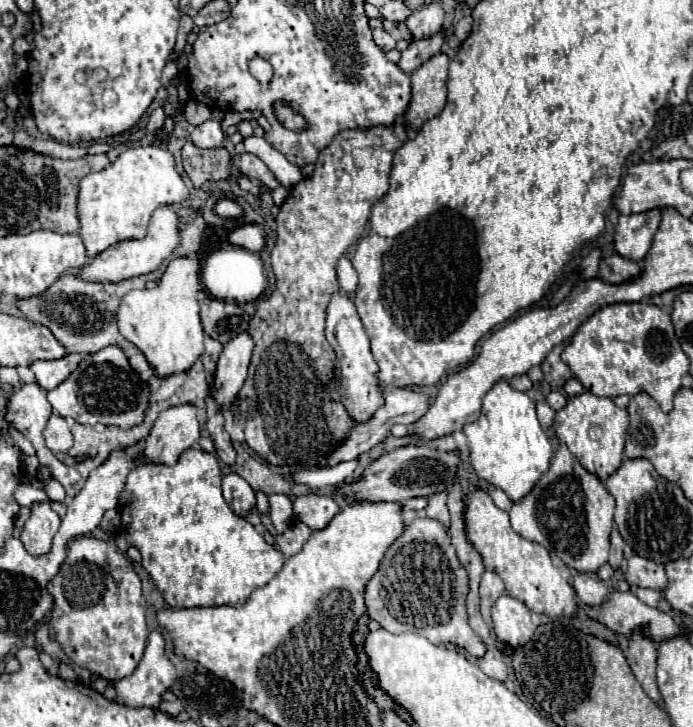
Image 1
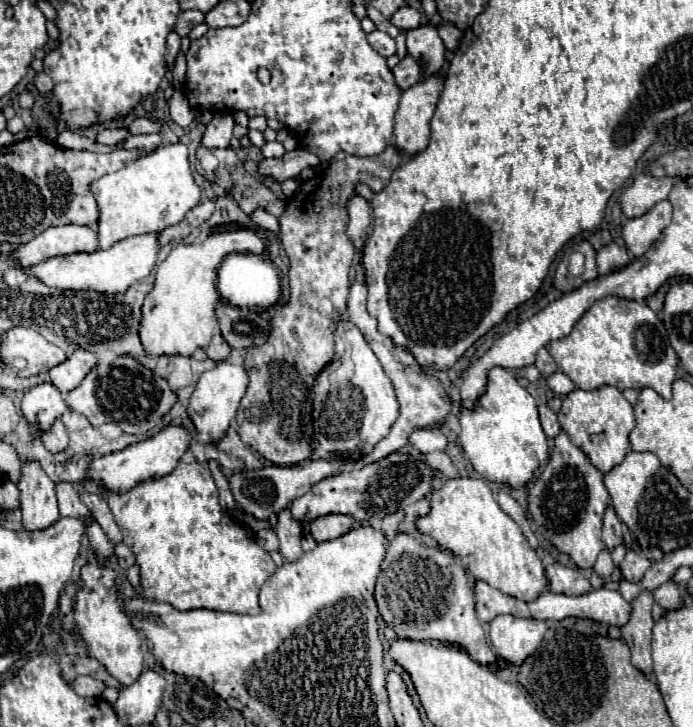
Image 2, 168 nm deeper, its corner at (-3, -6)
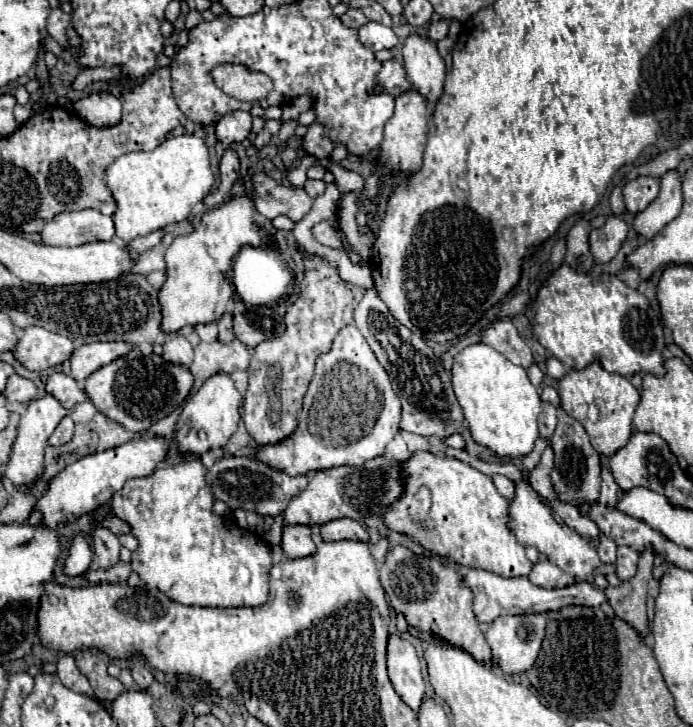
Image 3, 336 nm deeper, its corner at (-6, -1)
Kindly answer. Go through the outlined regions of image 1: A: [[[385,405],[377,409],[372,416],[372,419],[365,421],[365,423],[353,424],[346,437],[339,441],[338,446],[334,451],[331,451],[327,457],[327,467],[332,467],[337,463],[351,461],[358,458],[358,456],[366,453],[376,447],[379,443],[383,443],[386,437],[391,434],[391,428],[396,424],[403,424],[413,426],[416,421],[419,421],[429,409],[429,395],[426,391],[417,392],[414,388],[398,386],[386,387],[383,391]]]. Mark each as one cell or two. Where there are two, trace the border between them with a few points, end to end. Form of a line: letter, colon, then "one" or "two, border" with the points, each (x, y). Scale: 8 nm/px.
A: one

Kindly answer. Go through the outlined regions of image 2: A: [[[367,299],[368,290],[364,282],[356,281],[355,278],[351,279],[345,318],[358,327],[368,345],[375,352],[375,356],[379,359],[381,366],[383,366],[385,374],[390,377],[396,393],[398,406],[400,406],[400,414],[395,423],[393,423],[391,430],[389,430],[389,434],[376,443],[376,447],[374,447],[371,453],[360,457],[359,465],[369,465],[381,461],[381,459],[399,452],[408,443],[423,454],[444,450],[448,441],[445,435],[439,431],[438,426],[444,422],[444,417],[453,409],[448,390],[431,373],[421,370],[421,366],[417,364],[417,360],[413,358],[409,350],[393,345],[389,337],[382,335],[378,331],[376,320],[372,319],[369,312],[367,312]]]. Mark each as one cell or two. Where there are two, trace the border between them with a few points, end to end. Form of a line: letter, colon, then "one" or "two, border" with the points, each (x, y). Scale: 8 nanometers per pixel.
A: two, border (437, 428), (414, 429), (407, 436), (408, 442)

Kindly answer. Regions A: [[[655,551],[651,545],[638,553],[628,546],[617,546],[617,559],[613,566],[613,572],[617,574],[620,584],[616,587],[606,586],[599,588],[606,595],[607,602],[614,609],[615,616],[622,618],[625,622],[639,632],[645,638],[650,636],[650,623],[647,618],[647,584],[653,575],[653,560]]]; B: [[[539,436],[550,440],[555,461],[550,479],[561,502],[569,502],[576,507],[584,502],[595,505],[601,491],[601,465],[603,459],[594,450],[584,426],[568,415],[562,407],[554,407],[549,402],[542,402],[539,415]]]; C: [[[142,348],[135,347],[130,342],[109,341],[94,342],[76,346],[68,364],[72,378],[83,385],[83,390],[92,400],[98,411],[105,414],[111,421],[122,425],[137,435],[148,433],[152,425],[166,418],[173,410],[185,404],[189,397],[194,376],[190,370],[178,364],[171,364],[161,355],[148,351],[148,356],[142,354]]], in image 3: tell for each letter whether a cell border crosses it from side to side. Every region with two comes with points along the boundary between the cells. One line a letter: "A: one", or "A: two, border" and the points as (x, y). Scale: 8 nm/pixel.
A: two, border (639, 553), (637, 555), (635, 574), (627, 580), (620, 581)
B: two, border (557, 408), (556, 425), (549, 439)
C: two, border (134, 348), (102, 365), (81, 383)

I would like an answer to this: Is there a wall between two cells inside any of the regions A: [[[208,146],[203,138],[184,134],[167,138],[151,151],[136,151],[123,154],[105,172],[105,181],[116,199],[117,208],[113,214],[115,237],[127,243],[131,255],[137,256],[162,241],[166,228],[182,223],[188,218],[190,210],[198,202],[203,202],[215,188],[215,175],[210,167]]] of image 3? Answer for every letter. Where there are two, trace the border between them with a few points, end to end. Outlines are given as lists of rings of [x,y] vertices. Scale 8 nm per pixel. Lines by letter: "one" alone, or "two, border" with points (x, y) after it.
A: two, border (164, 230), (160, 228), (145, 235), (134, 237), (126, 242)

